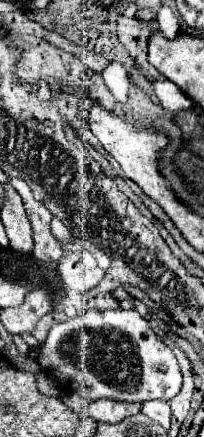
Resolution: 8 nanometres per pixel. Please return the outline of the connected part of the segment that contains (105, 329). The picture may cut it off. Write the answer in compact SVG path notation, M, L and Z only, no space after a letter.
M92 309L70 321L56 323L50 329L44 345L40 345L38 363L42 371L52 373L60 383L64 383L64 365L66 365L70 369L70 375L66 375L66 381L76 381L84 389L84 397L88 401L102 399L102 397L114 399L114 401L128 401L128 403L142 403L148 399L168 401L176 397L182 387L182 373L174 351L164 345L164 341L154 333L150 323L134 309L132 311Z

